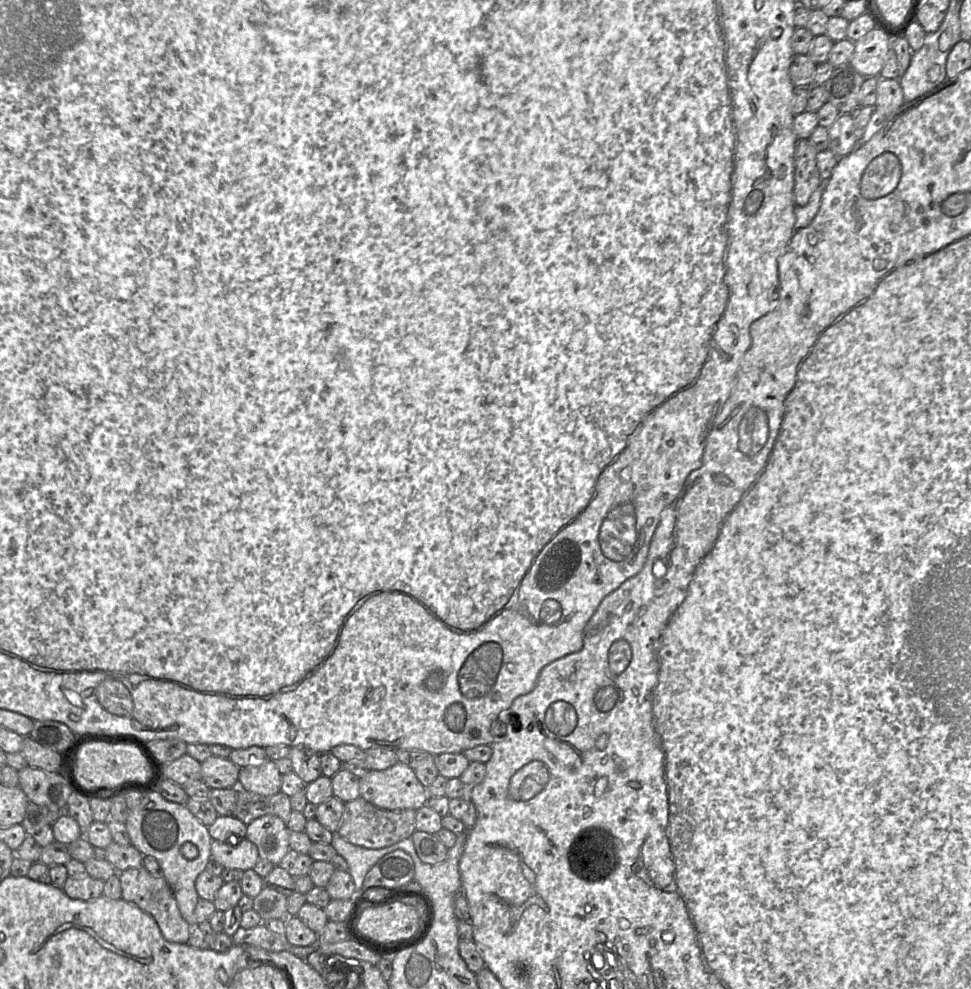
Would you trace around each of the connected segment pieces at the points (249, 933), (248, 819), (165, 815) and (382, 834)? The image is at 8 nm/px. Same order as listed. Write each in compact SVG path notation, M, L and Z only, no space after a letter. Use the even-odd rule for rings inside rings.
M262 924L251 929L239 927L231 939L233 945L251 945L272 952L285 951L292 946L288 943L285 934L273 933Z
M237 787L237 801L233 816L248 825L265 815L274 815L283 820L286 825L292 812L290 798L282 791L263 796Z
M156 791L145 793L139 805L129 810L125 825L130 844L143 856L151 856L157 860L163 877L174 894L182 917L193 926L194 910L200 898L196 891L196 879L206 870L211 859L213 839L208 827L197 819L185 804L170 802ZM185 843L192 843L198 848L196 859L188 860L182 855L181 847Z
M362 797L344 802L344 811L336 833L348 842L369 849L380 849L404 840L416 831L416 810L381 809Z

